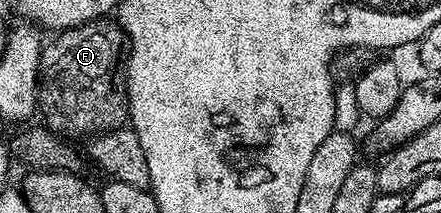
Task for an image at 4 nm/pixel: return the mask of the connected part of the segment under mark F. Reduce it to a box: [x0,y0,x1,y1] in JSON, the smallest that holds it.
[37,17,129,137]

